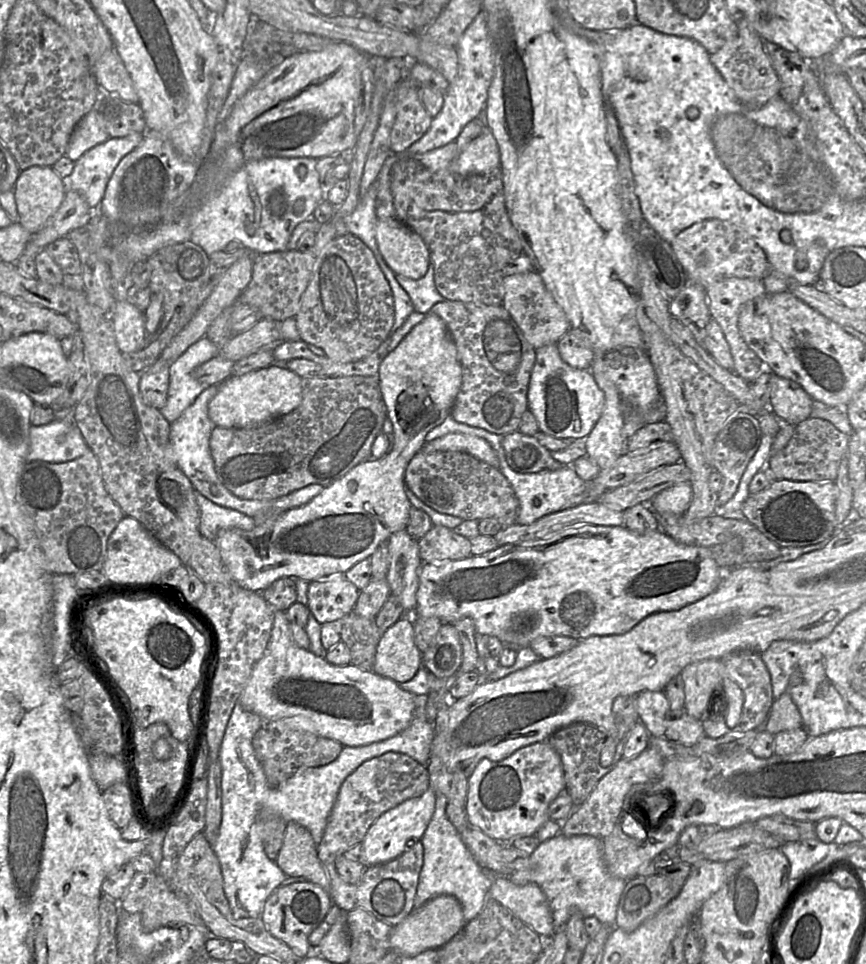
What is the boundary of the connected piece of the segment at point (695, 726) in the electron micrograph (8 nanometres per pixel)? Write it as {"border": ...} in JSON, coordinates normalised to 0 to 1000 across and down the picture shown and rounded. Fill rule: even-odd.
{"border":[[[744,717],[734,722],[738,748],[751,763],[799,774],[813,763],[811,747],[800,745],[793,739],[778,739],[767,717]]]}

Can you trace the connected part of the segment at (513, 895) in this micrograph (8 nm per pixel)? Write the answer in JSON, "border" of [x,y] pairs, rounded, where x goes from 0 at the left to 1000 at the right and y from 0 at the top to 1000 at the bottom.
{"border":[[[574,909],[564,928],[624,971],[635,972],[641,968],[633,933],[621,918],[617,916],[596,918],[587,910]]]}

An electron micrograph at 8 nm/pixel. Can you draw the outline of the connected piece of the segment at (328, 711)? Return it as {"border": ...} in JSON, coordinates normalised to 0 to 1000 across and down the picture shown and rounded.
{"border":[[[318,633],[314,656],[307,675],[304,682],[294,689],[290,702],[275,725],[275,729],[285,738],[299,742],[306,749],[320,747],[327,744],[339,744],[342,746],[345,746],[344,753],[346,756],[363,760],[367,763],[385,767],[396,774],[418,774],[448,767],[469,756],[475,751],[478,743],[482,740],[491,740],[491,731],[494,727],[494,721],[480,722],[473,718],[464,716],[461,710],[455,705],[439,701],[431,696],[420,696],[406,690],[405,688],[397,691],[388,691],[381,689],[379,686],[376,686],[375,683],[364,679],[357,673],[350,673],[343,670],[336,661],[334,648],[335,645],[330,641],[329,635]]]}

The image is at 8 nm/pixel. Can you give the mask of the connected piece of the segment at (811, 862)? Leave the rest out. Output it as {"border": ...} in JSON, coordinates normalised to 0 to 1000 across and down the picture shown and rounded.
{"border":[[[946,870],[908,873],[902,877],[901,882],[912,894],[911,917],[948,894],[967,879],[964,873],[955,876]]]}

